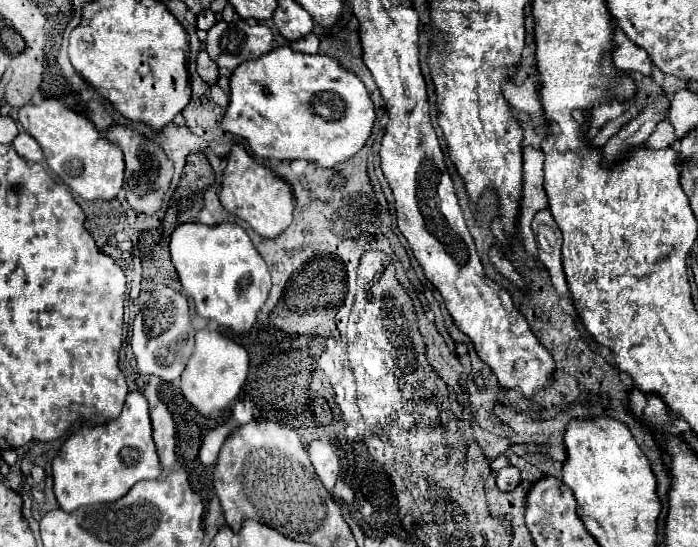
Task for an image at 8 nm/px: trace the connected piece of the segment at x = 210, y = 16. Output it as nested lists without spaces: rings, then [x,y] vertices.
[[[203,10],[203,12],[197,16],[197,28],[199,28],[199,30],[209,30],[213,24],[215,24],[215,14],[213,14],[213,10]]]

